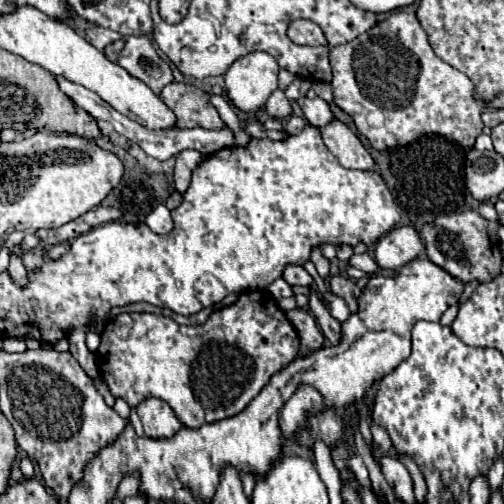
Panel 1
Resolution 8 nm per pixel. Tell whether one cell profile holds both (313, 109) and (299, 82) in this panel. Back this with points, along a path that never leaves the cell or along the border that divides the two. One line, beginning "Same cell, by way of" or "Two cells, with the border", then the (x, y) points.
Two cells, with the border (304, 117), (304, 112), (302, 108), (300, 108), (298, 100), (306, 97)

